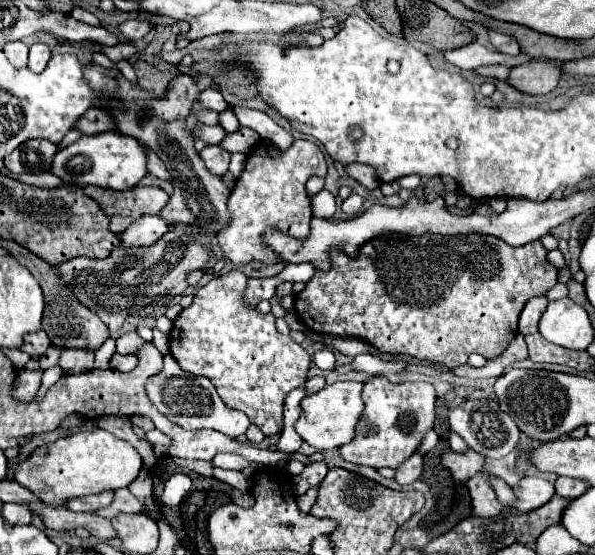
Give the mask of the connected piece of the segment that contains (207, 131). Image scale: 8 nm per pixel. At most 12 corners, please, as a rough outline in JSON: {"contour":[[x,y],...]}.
{"contour":[[193,112],[187,128],[207,144],[219,144],[227,136],[221,126],[203,126]]}

